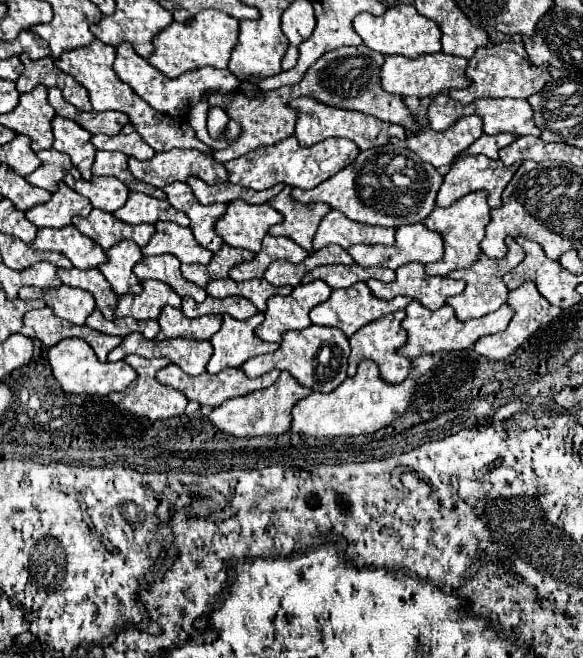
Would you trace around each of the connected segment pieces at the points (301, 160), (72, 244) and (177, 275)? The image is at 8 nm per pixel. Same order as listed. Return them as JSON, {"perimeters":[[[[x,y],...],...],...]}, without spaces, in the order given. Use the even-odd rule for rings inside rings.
{"perimeters":[[[[291,136],[275,146],[257,148],[245,156],[229,160],[225,164],[225,168],[229,172],[229,182],[241,184],[251,190],[267,190],[279,182],[307,190],[307,188],[319,186],[323,180],[331,178],[333,174],[337,174],[339,170],[349,166],[357,158],[357,154],[359,154],[357,144],[347,138],[327,138],[315,146],[303,148],[303,146],[299,146],[297,138]]],[[[75,226],[67,228],[39,228],[37,238],[31,242],[33,250],[51,250],[67,256],[75,268],[97,268],[107,262],[103,248],[81,234]]],[[[161,254],[161,256],[147,256],[135,264],[133,272],[141,280],[163,280],[169,284],[179,296],[191,296],[195,302],[203,302],[207,292],[193,282],[187,282],[179,270],[181,262],[175,256]]]]}

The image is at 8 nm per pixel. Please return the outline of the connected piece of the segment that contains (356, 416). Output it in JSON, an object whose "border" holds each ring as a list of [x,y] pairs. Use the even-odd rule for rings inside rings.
{"border":[[[363,360],[357,368],[357,374],[353,378],[347,378],[333,392],[329,394],[313,392],[311,396],[299,400],[293,408],[291,432],[307,430],[301,426],[319,426],[317,430],[311,430],[315,434],[309,434],[309,436],[369,436],[369,434],[375,434],[377,430],[391,426],[395,420],[399,420],[407,412],[407,408],[411,408],[415,386],[417,382],[413,378],[407,378],[401,384],[387,384],[383,382],[375,362]]]}

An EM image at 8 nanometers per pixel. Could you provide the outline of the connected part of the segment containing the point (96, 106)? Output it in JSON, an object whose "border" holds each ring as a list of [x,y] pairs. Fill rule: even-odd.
{"border":[[[93,40],[89,46],[83,46],[79,50],[67,50],[59,58],[59,62],[55,62],[55,64],[65,74],[73,76],[79,84],[83,84],[87,88],[93,110],[97,110],[97,112],[103,112],[103,110],[125,112],[129,116],[131,124],[135,126],[135,130],[139,132],[139,136],[155,152],[165,152],[165,150],[171,150],[171,148],[197,148],[201,152],[211,154],[211,148],[195,136],[195,130],[189,126],[189,122],[185,118],[171,118],[167,114],[155,112],[155,108],[147,106],[147,102],[143,102],[127,84],[119,82],[119,78],[113,74],[113,58],[115,58],[115,48],[113,46],[107,46],[99,40]]]}

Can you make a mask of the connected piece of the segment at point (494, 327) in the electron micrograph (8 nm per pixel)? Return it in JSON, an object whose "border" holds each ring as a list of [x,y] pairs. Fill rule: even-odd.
{"border":[[[413,300],[407,308],[409,310],[407,310],[407,318],[403,320],[403,328],[407,330],[409,340],[407,340],[407,344],[403,348],[399,348],[399,354],[405,356],[405,358],[417,358],[421,354],[435,354],[435,352],[441,352],[441,350],[453,352],[453,350],[471,348],[481,336],[503,332],[507,328],[509,320],[513,318],[513,310],[507,304],[503,304],[497,312],[491,312],[491,314],[487,314],[483,318],[467,320],[467,322],[457,320],[451,306],[441,306],[439,310],[427,310],[421,302]]]}

